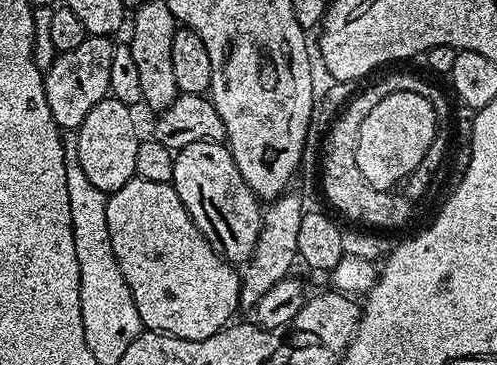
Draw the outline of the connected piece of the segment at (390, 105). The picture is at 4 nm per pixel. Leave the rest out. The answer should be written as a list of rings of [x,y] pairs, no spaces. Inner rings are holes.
[[[394,92],[389,98],[381,98],[377,106],[373,106],[369,118],[361,125],[361,138],[357,138],[357,166],[361,166],[361,174],[373,187],[380,190],[394,189],[394,184],[402,185],[410,173],[417,169],[417,164],[425,156],[429,144],[434,140],[436,130],[433,106],[421,94],[416,92]]]

